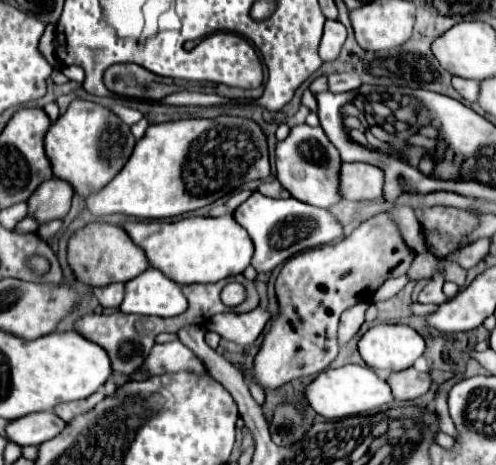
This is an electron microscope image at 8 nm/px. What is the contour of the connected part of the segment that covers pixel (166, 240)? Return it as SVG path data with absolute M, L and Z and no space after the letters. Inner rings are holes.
M241 189L233 192L226 206L229 210L224 217L186 217L174 223L166 221L138 221L138 223L126 223L124 229L130 235L130 239L140 245L150 261L150 267L160 269L166 277L174 279L180 285L190 285L190 283L216 283L220 279L226 279L230 275L240 275L252 261L254 245L244 227L240 227L234 221L234 211L252 194L252 191Z

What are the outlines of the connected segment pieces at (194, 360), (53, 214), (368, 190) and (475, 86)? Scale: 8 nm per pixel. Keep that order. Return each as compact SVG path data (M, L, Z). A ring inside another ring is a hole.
M178 339L154 345L148 359L142 365L144 371L150 375L162 375L164 373L178 373L178 371L192 371L192 373L206 373L206 367L202 359L198 359L186 345L182 345Z
M52 177L34 195L28 199L28 215L36 217L40 223L52 221L52 219L64 219L70 211L74 189L68 181Z
M342 163L340 193L348 201L372 201L384 195L384 171L370 163Z
M452 77L452 85L454 85L454 89L456 89L466 101L472 101L472 103L478 101L478 91L480 91L480 83L478 83L478 81L462 79L462 77Z

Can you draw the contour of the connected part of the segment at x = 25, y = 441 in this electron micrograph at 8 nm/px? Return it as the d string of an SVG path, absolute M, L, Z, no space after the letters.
M46 411L46 413L26 415L18 421L10 421L6 427L6 435L10 441L18 445L40 445L60 435L64 427L66 423L58 419L58 415Z

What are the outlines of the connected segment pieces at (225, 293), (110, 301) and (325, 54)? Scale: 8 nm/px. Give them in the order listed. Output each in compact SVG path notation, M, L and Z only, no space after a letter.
M228 283L222 289L222 301L224 305L240 305L246 299L246 289L240 283Z
M112 283L106 287L94 289L94 295L98 297L102 307L120 307L124 299L124 283Z
M326 20L318 53L323 61L334 61L346 41L346 27L337 20Z

